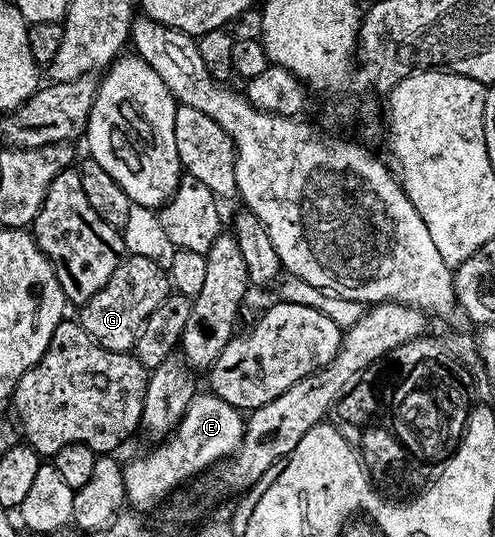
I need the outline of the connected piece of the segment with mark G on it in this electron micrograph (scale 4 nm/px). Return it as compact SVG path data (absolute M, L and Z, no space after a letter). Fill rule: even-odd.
M129 254L118 265L118 269L114 269L110 281L79 308L78 322L98 345L111 351L131 352L144 323L154 313L154 309L158 309L158 305L168 299L172 290L173 283L165 268L150 257Z

